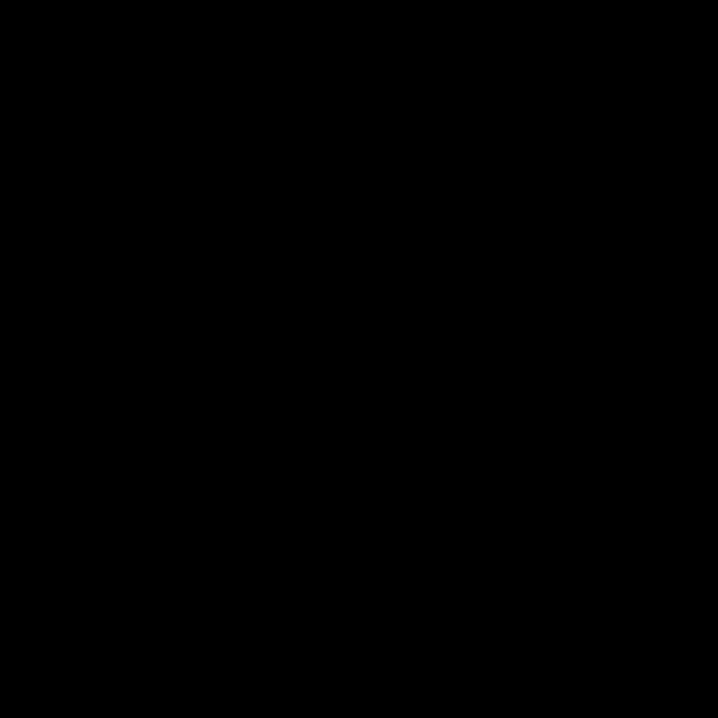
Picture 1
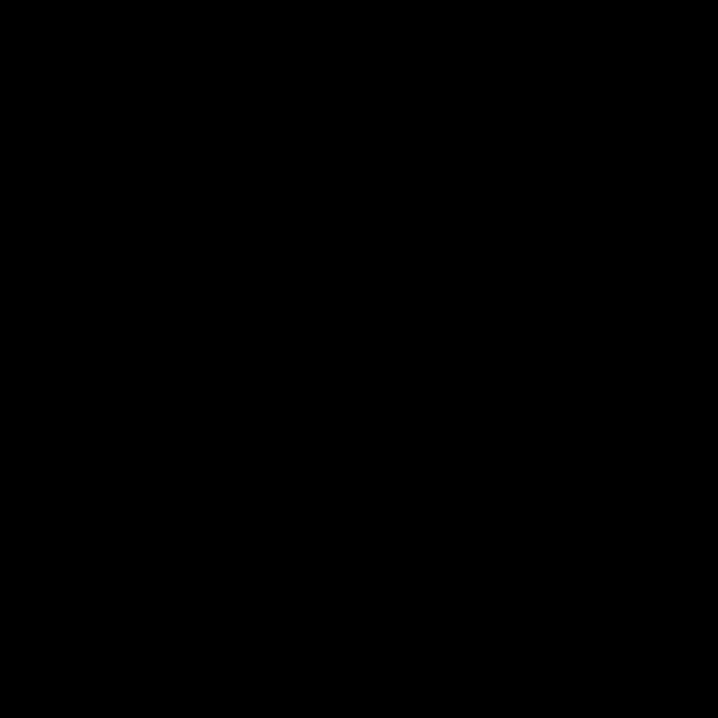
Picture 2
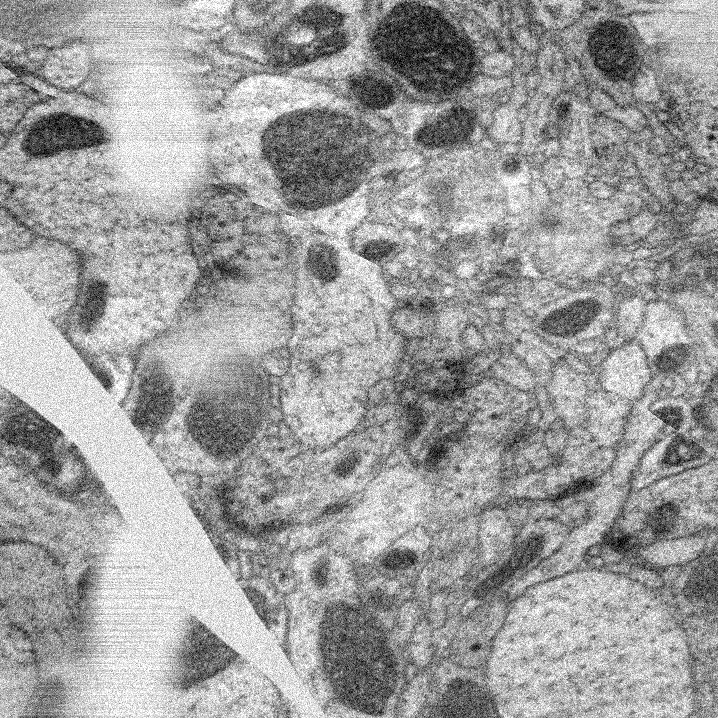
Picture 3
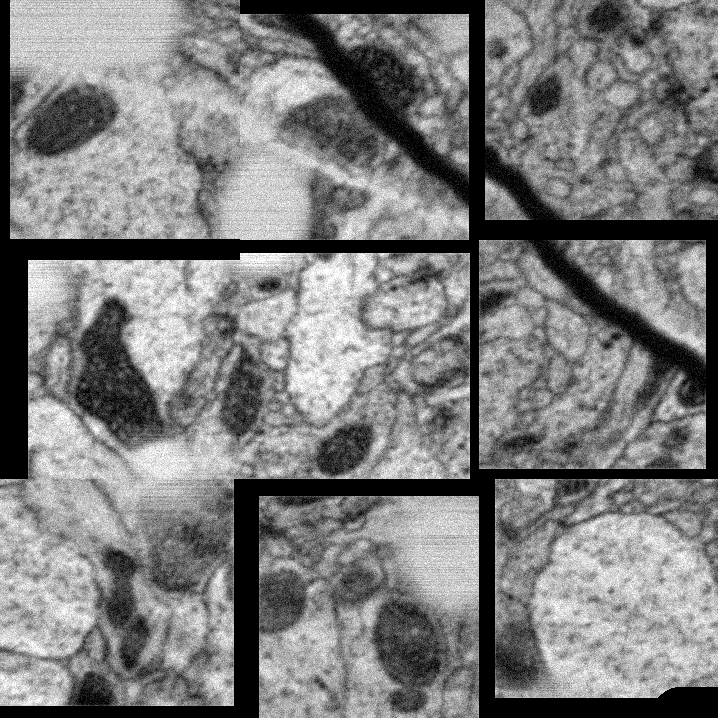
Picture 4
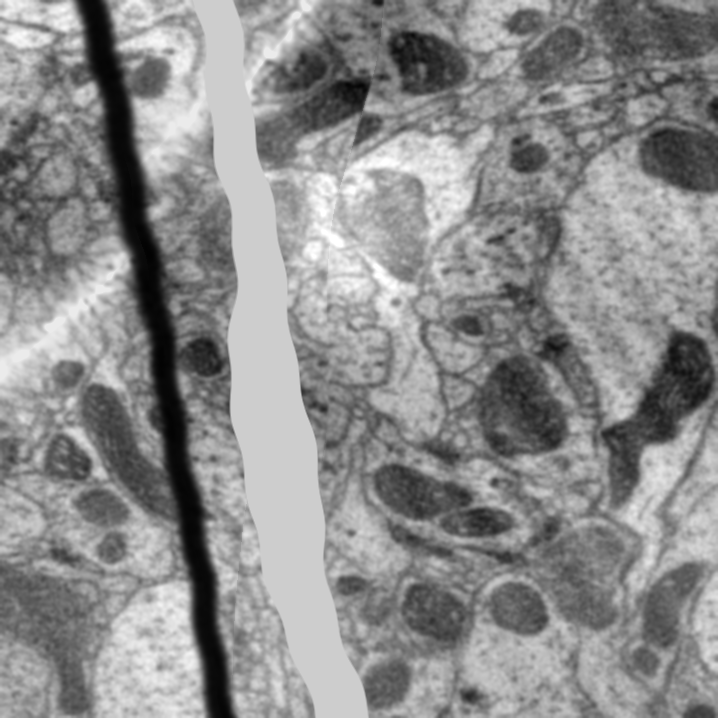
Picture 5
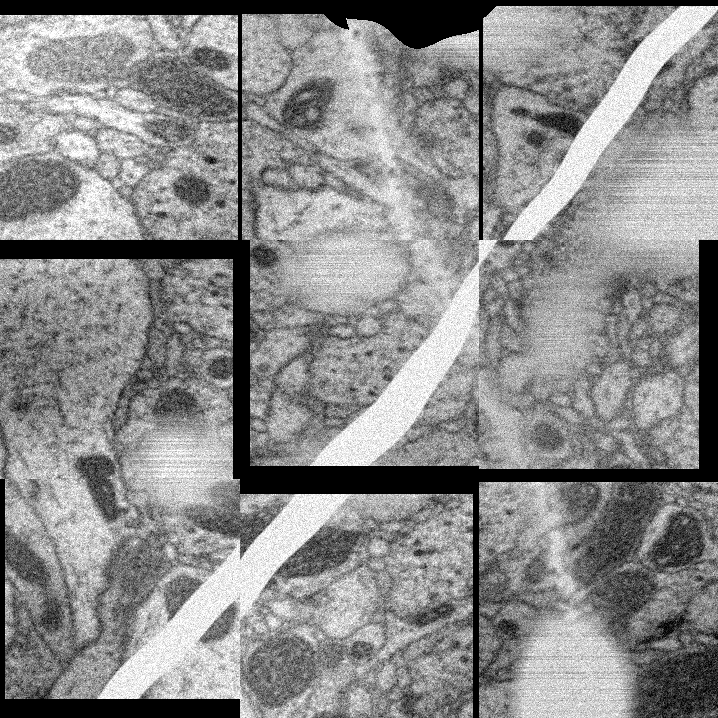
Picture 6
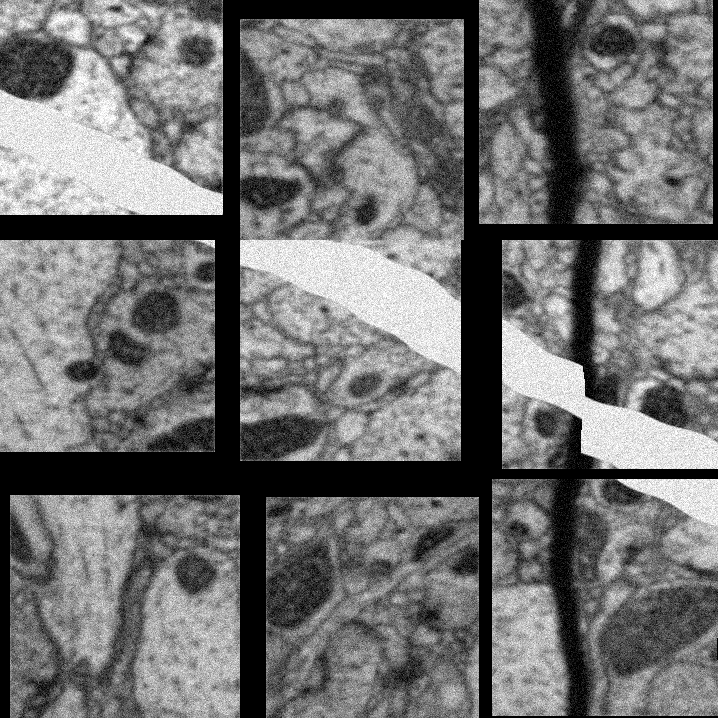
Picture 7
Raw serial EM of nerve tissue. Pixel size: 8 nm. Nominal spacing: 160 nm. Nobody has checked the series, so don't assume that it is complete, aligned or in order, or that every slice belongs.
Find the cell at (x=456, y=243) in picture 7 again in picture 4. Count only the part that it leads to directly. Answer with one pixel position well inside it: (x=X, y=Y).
(x=411, y=302)

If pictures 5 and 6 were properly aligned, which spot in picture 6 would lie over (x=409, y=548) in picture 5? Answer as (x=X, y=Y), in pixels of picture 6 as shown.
(x=300, y=613)

